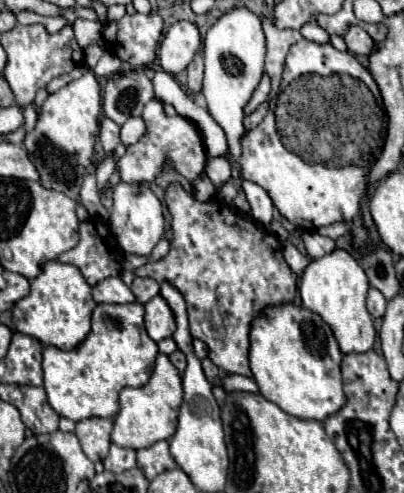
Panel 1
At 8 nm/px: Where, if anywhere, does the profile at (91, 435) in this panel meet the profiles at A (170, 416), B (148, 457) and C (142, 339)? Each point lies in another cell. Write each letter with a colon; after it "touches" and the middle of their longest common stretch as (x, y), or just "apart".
A: touches (111, 431)
B: apart
C: touches (95, 417)

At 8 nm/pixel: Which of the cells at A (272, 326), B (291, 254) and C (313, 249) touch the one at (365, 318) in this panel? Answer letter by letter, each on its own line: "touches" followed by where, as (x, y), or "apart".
A: touches (324, 323)
B: touches (304, 268)
C: touches (324, 255)

